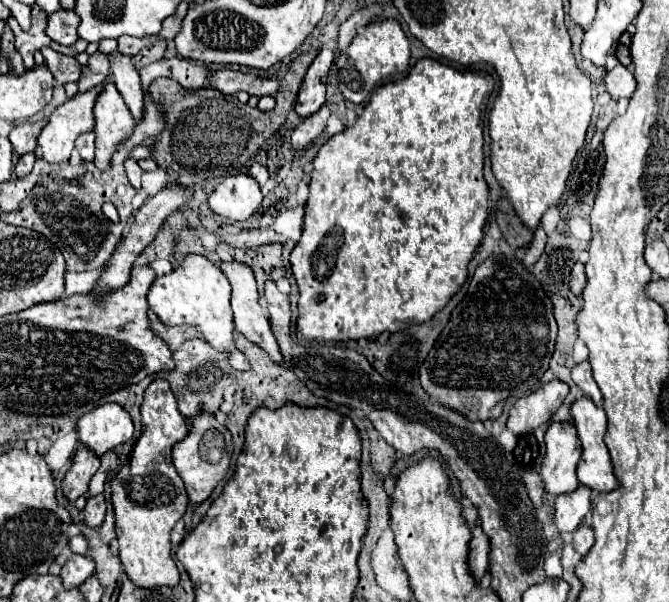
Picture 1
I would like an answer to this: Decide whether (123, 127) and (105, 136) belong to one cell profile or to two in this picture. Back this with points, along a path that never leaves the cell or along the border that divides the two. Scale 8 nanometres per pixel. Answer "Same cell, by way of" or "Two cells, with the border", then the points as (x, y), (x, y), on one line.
Same cell, by way of (115, 132)

